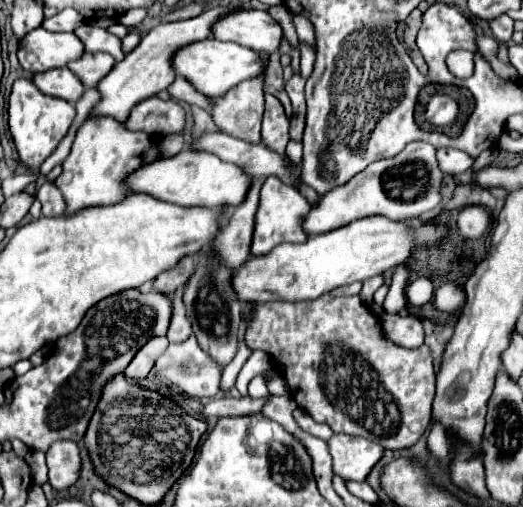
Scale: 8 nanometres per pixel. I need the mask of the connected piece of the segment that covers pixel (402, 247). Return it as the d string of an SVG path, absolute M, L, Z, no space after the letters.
M366 217L352 221L340 229L310 235L304 243L282 243L262 257L248 257L248 261L234 269L230 283L238 301L242 303L270 303L270 301L308 301L336 287L366 281L380 275L396 265L404 263L414 243L434 245L448 233L446 225L418 225L412 227L408 221L390 221L386 217Z

